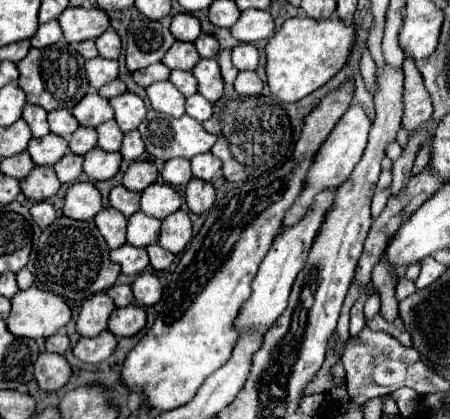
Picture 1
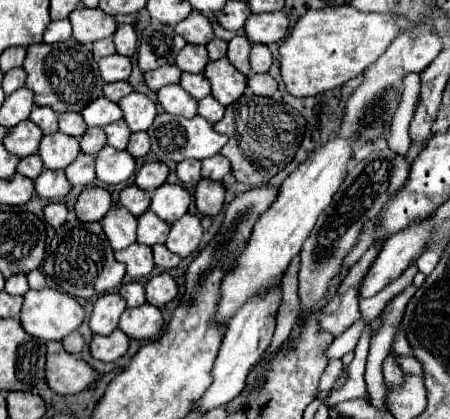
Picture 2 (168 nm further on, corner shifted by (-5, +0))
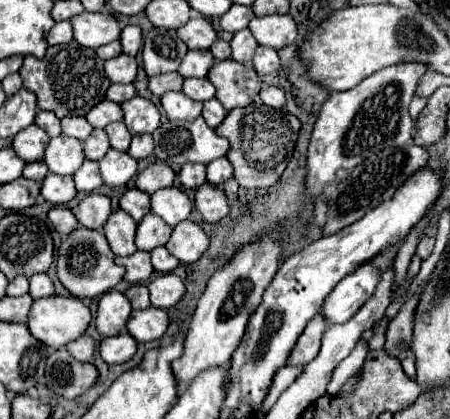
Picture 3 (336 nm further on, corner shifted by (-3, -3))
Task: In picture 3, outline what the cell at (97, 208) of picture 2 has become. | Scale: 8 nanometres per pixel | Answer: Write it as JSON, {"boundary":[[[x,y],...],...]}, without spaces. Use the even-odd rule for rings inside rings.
{"boundary":[[[92,193],[92,195],[86,195],[72,211],[80,221],[80,225],[88,229],[102,229],[112,209],[110,209],[110,199],[106,195]]]}

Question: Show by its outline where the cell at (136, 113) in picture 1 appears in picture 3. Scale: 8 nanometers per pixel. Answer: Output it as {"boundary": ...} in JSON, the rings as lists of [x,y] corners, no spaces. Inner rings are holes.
{"boundary":[[[140,95],[124,101],[120,107],[124,111],[124,123],[132,135],[152,133],[160,125],[160,113],[156,105]]]}

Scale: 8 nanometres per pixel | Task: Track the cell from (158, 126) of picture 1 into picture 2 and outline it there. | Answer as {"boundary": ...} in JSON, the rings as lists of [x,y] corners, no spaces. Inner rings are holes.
{"boundary":[[[160,114],[160,116],[156,116],[148,134],[150,134],[150,140],[152,140],[152,152],[162,162],[182,162],[186,158],[204,160],[204,158],[216,156],[220,152],[220,148],[228,142],[228,136],[218,134],[202,116],[184,118],[184,116]]]}

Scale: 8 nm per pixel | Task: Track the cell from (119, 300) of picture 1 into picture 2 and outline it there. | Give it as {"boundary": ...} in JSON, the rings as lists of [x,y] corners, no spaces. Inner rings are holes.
{"boundary":[[[128,282],[120,288],[120,294],[124,296],[126,304],[130,308],[136,308],[136,306],[142,306],[146,302],[146,292],[144,292],[144,286],[140,282]]]}

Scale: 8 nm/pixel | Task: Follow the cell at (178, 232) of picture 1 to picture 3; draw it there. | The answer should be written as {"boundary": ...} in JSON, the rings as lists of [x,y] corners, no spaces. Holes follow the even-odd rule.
{"boundary":[[[186,219],[174,227],[166,249],[180,259],[180,263],[194,263],[208,249],[208,235],[198,223]]]}

